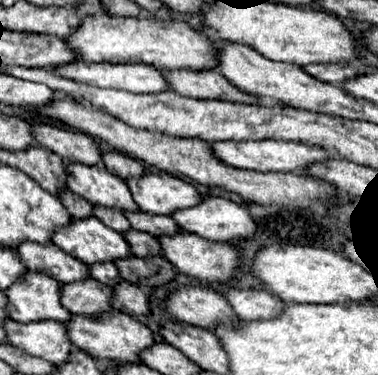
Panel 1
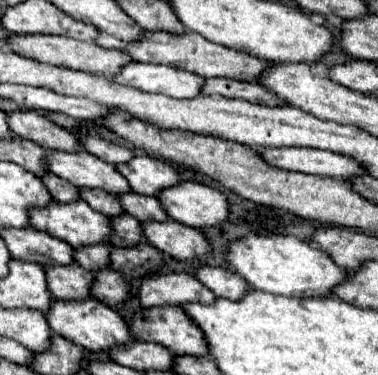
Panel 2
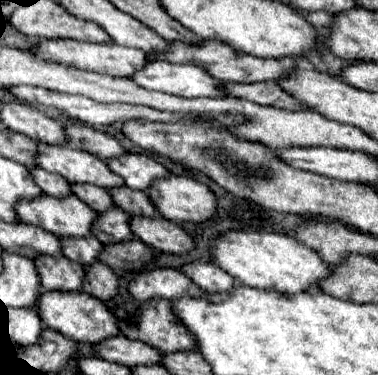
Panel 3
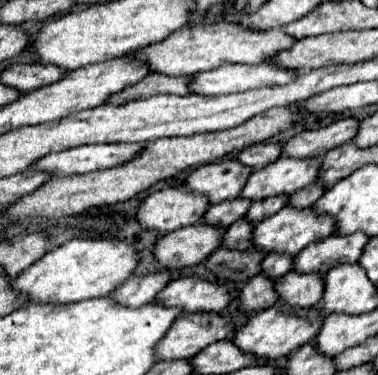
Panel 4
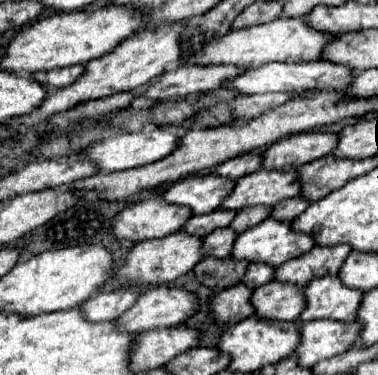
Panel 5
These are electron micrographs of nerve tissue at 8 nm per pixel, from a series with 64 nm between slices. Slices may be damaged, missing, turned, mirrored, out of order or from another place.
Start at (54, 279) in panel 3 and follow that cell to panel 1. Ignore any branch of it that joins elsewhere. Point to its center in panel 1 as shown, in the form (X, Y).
(87, 299)

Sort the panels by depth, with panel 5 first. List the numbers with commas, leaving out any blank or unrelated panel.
5, 1, 4, 2, 3

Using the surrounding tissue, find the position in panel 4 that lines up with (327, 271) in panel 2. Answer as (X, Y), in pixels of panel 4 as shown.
(50, 271)

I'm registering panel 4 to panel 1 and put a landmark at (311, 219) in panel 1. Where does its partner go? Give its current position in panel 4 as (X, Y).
(67, 218)

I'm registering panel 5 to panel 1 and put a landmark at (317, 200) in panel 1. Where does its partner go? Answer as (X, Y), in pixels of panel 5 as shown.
(61, 200)

